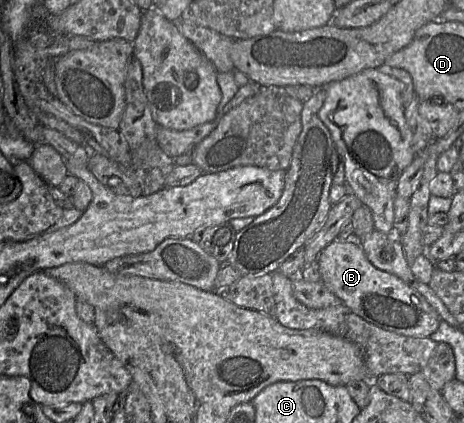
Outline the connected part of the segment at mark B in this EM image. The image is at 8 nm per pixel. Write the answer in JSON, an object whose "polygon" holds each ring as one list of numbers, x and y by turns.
{"polygon":[[334,240,318,255,321,281,341,302,367,322,409,337,429,337,441,318,428,301,397,276,376,268,356,240]]}

